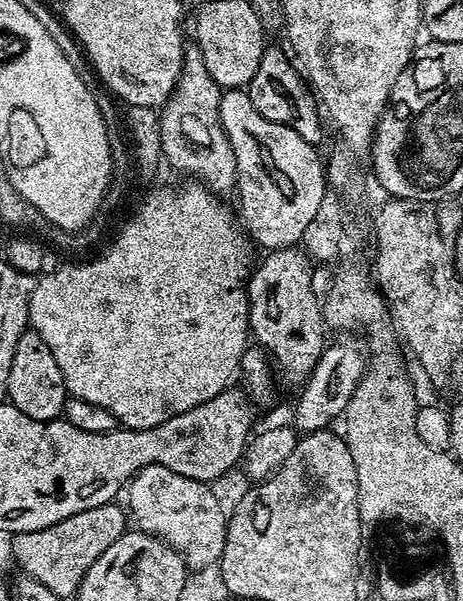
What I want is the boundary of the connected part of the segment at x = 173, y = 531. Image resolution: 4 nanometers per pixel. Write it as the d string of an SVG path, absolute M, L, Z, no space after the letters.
M146 466L133 476L127 486L126 494L128 493L130 505L128 509L137 521L137 528L143 533L160 538L178 551L189 570L213 568L223 555L224 541L227 539L228 515L212 490L214 489L209 484L183 477L180 473L172 473L172 469L166 466Z

